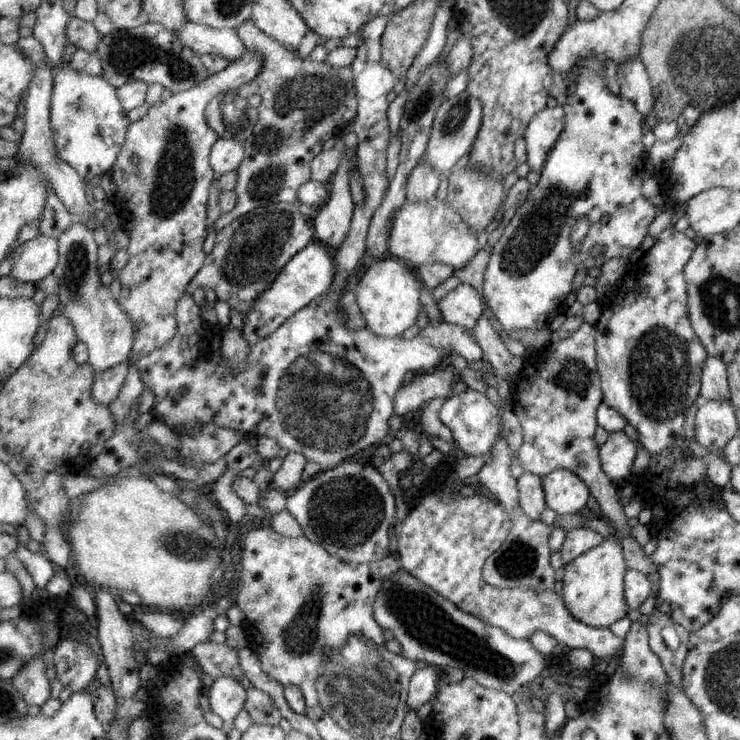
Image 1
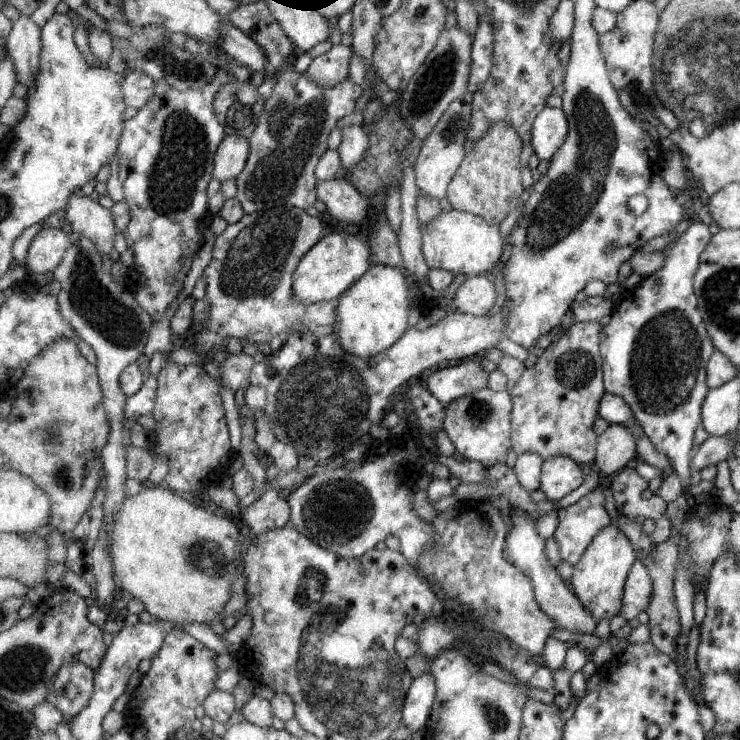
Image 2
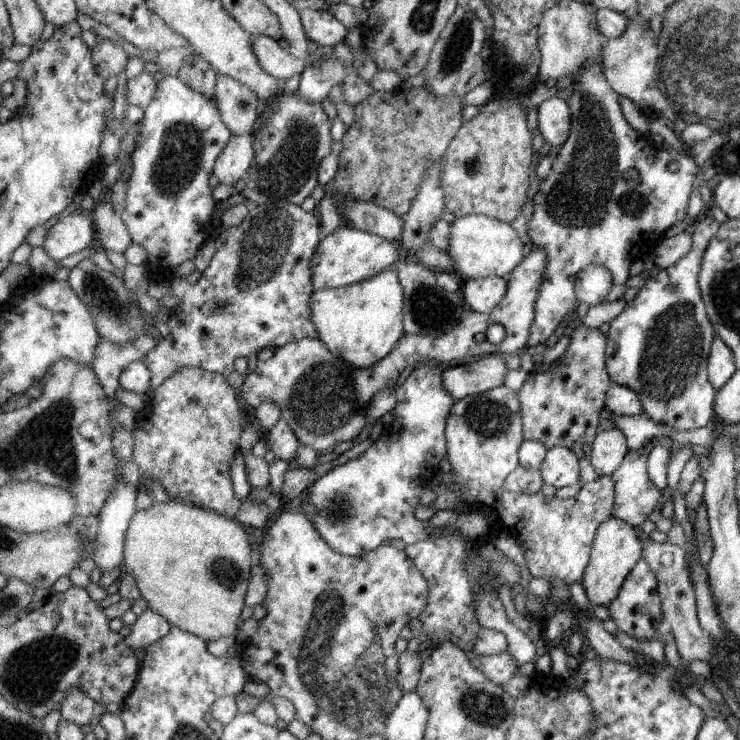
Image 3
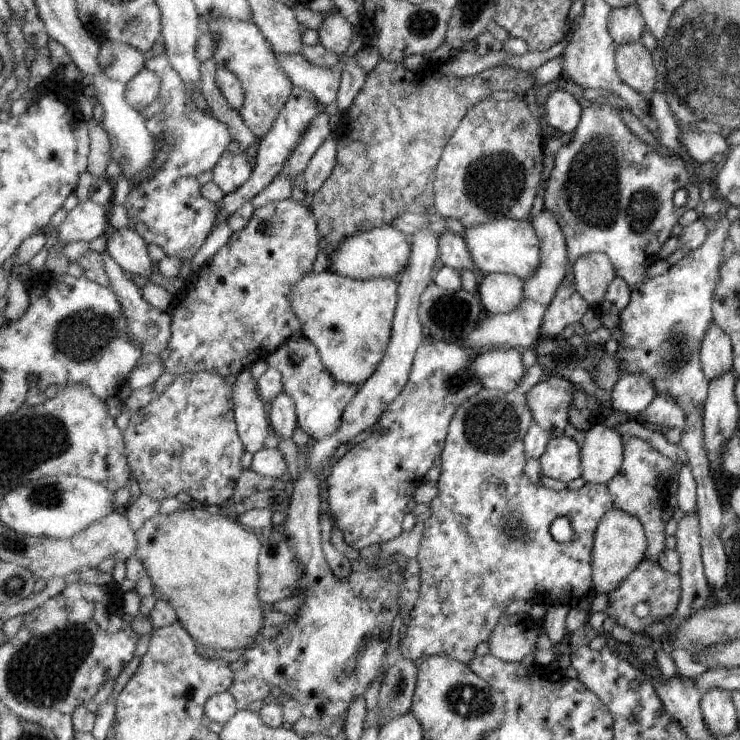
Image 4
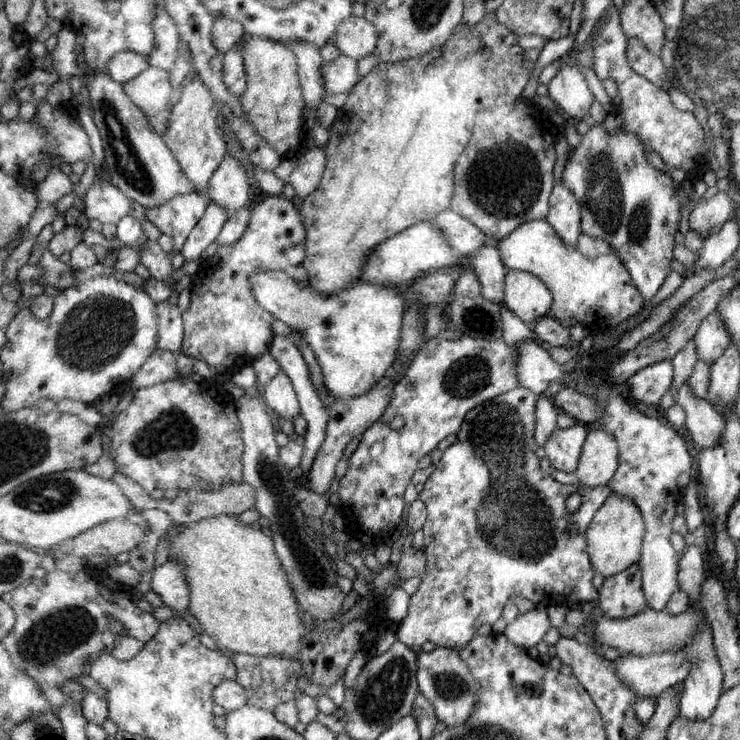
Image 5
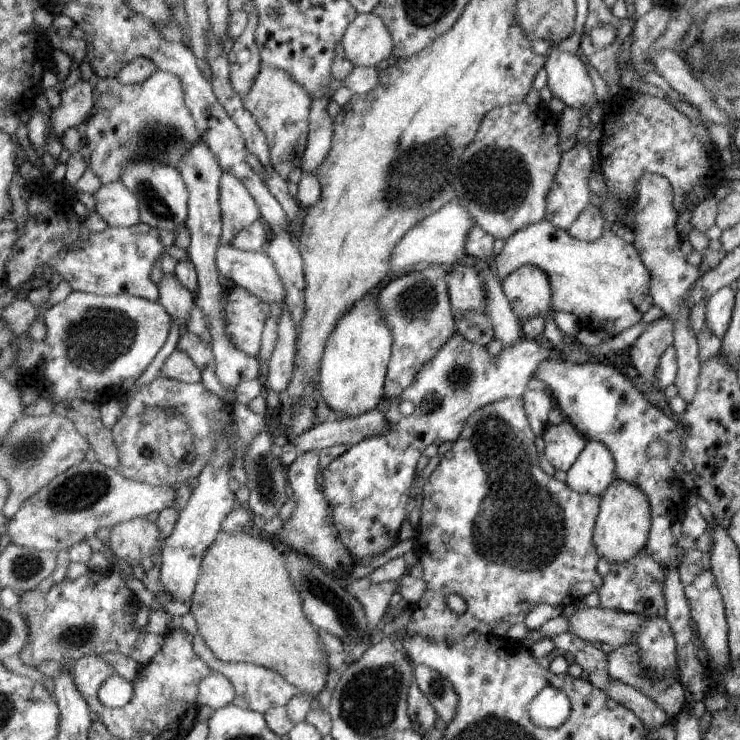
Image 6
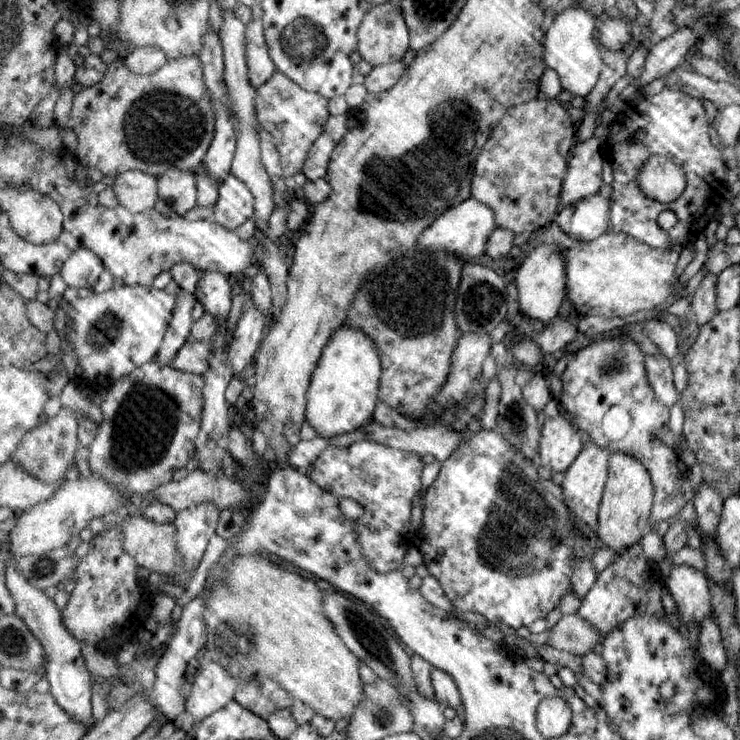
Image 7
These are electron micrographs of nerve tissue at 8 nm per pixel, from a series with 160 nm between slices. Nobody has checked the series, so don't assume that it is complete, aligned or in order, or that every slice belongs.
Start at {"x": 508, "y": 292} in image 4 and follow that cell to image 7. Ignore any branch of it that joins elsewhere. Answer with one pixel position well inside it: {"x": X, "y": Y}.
{"x": 542, "y": 278}

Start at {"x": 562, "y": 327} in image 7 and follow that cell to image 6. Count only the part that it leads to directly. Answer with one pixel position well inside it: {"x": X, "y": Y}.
{"x": 370, "y": 487}

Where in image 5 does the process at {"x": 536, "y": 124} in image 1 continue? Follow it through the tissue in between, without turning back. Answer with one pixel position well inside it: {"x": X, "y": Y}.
{"x": 568, "y": 89}

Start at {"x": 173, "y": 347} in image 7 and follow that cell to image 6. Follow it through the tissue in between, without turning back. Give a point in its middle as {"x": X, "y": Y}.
{"x": 174, "y": 296}

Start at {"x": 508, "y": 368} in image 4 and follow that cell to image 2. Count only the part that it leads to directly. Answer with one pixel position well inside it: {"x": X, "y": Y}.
{"x": 465, "y": 380}

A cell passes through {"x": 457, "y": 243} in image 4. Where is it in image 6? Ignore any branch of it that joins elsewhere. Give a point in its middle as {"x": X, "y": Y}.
{"x": 508, "y": 327}

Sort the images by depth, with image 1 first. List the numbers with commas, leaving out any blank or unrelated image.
1, 2, 3, 4, 5, 6, 7

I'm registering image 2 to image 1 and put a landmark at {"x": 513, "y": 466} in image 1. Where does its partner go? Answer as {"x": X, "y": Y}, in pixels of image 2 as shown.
{"x": 508, "y": 461}

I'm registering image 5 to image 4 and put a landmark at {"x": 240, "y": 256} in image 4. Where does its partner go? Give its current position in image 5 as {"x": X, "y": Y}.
{"x": 232, "y": 255}

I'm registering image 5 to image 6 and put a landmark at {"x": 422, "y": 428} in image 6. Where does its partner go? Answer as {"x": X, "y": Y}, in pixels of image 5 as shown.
{"x": 428, "y": 426}

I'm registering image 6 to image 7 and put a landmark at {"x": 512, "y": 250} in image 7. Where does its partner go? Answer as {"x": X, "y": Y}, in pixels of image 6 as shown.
{"x": 509, "y": 249}

